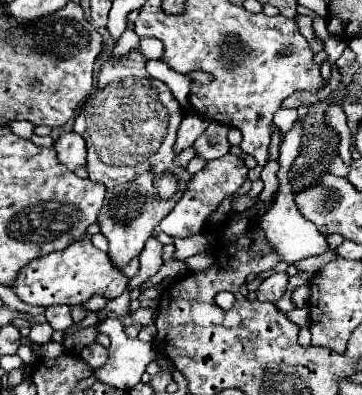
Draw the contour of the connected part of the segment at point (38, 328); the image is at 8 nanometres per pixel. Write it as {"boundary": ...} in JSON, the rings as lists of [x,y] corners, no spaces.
{"boundary":[[[45,322],[45,324],[35,324],[33,328],[31,328],[31,340],[35,340],[37,344],[45,344],[45,342],[49,342],[51,340],[51,334],[53,334],[53,328]]]}

